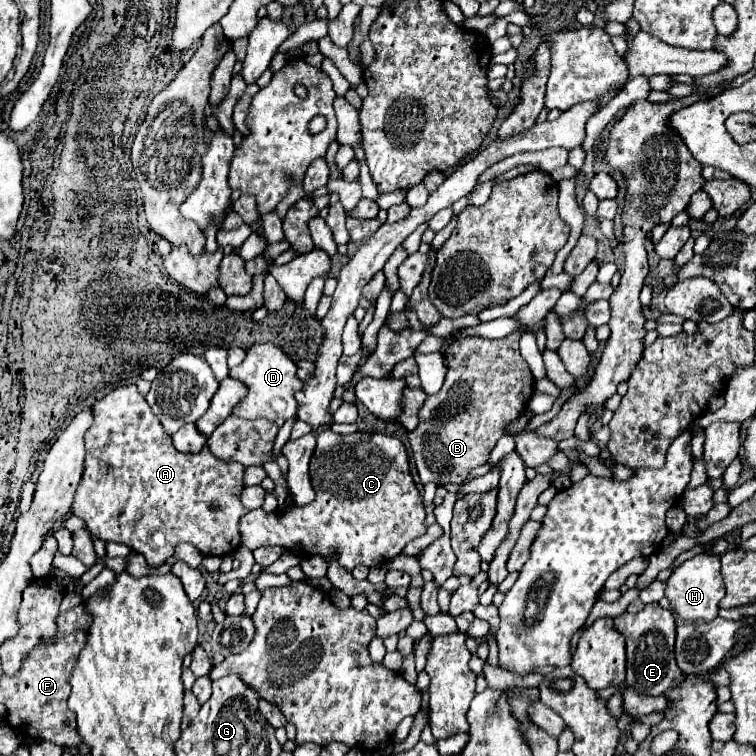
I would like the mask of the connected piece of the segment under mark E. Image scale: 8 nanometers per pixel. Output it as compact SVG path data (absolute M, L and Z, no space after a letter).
M648 603L636 615L620 615L614 619L616 629L626 637L626 655L628 655L628 675L626 685L640 695L662 695L668 689L674 689L684 681L682 671L676 665L674 655L670 655L670 645L676 641L676 621L668 609L662 609L658 603Z

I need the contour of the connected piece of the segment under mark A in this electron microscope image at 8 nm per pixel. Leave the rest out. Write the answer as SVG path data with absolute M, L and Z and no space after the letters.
M124 385L124 387L118 387L114 391L110 391L104 399L96 401L94 403L94 423L92 427L86 431L86 469L84 469L84 475L82 475L82 481L78 485L78 491L76 491L76 501L72 505L72 513L80 519L86 521L86 527L88 531L102 539L102 541L116 541L116 543L124 543L128 545L132 551L136 553L142 553L148 561L148 565L162 565L168 557L172 557L172 551L176 547L176 543L182 543L182 541L188 541L192 543L202 555L228 555L230 551L234 551L238 545L240 545L240 533L238 533L238 521L242 515L246 515L248 511L242 507L240 503L240 493L244 489L242 485L242 473L244 473L244 465L236 465L236 461L220 461L218 457L214 457L210 453L208 447L204 447L200 453L192 455L192 453L180 453L176 451L176 447L172 445L172 439L164 433L160 421L154 417L150 405L146 403L146 399L138 393L136 385Z

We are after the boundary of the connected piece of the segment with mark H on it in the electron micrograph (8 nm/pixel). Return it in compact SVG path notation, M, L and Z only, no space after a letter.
M702 553L702 555L696 555L692 559L684 561L680 567L676 567L672 571L672 575L666 583L666 597L678 619L684 619L688 623L714 621L720 611L718 603L724 597L724 583L720 577L720 559L716 555Z

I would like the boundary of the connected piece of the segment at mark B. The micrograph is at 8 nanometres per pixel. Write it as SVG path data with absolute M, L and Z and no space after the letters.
M510 333L500 341L464 337L464 339L456 339L448 347L446 381L436 395L430 395L424 401L418 413L420 423L414 431L408 433L422 485L428 485L432 481L436 485L464 483L474 467L488 463L490 451L496 447L498 439L508 433L508 425L528 409L528 401L534 395L534 377L528 363L520 355L518 341L520 341L520 335Z

